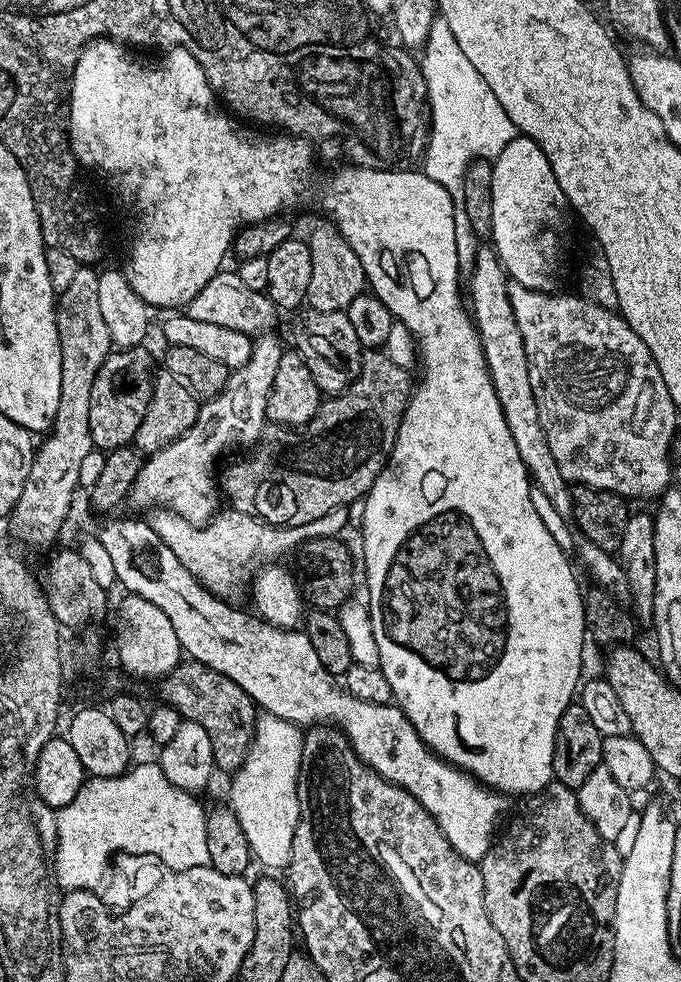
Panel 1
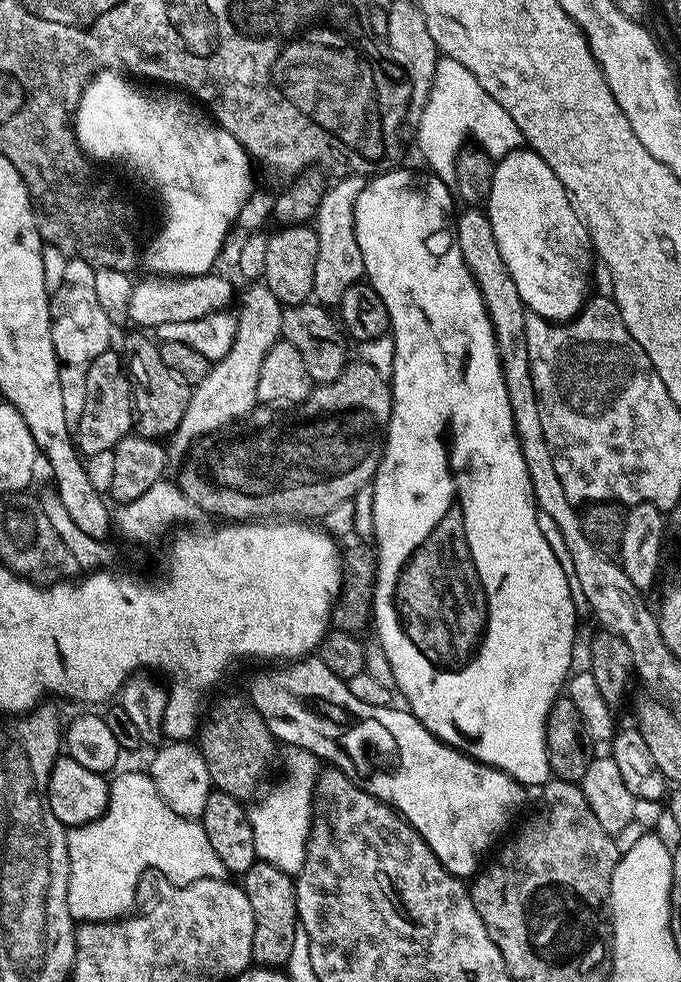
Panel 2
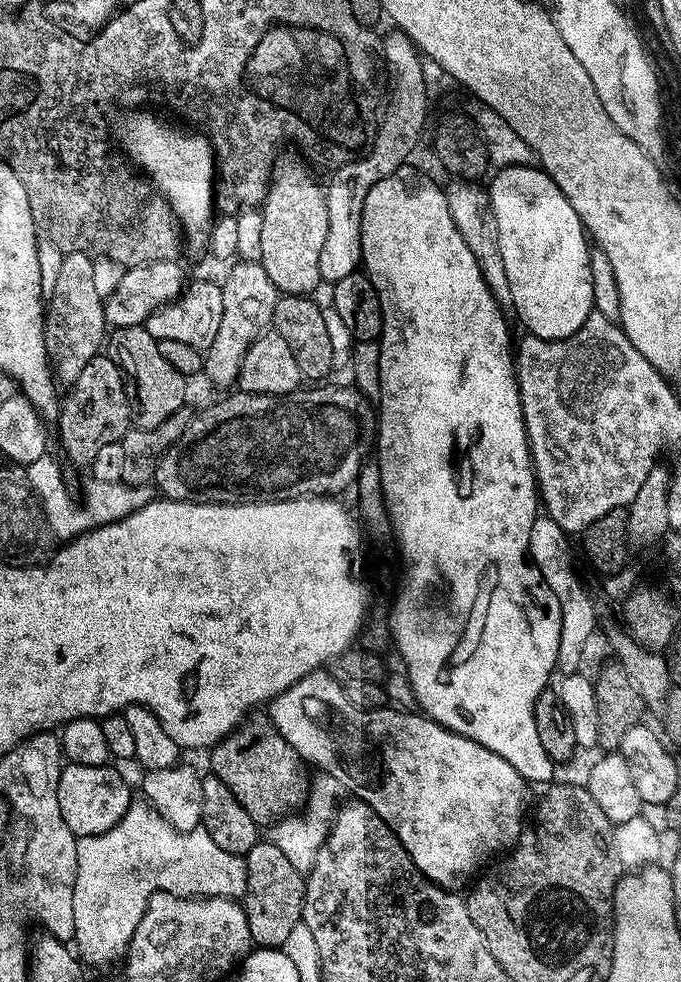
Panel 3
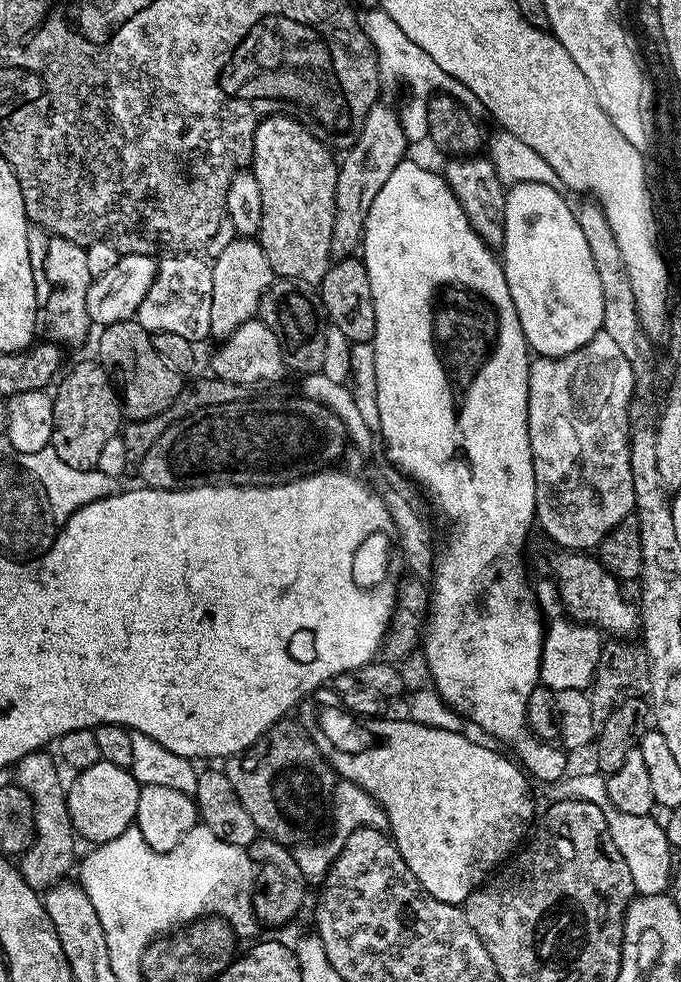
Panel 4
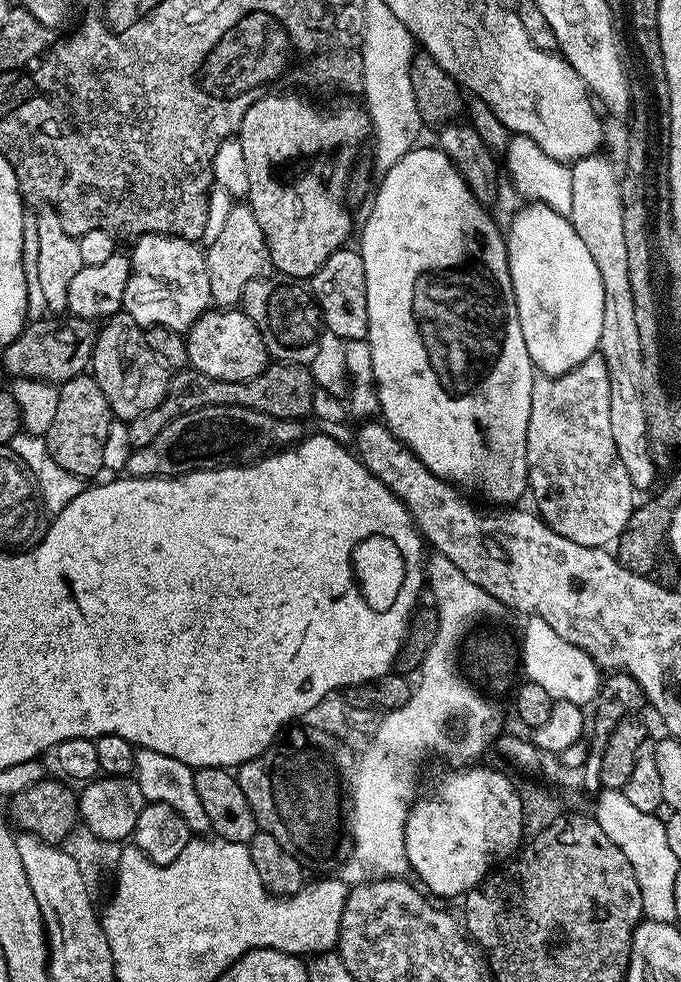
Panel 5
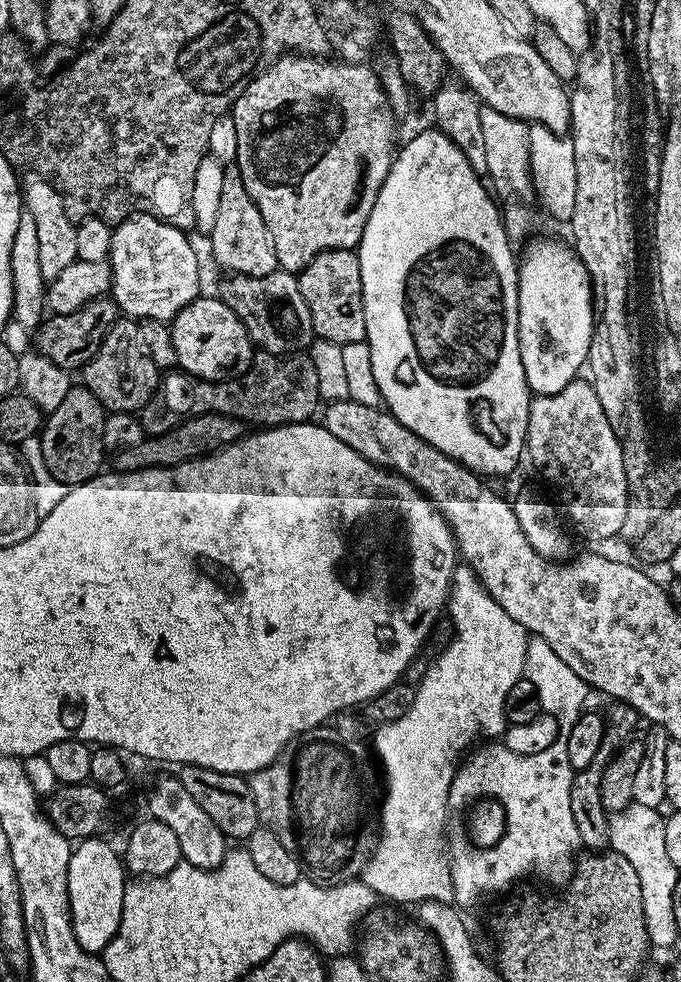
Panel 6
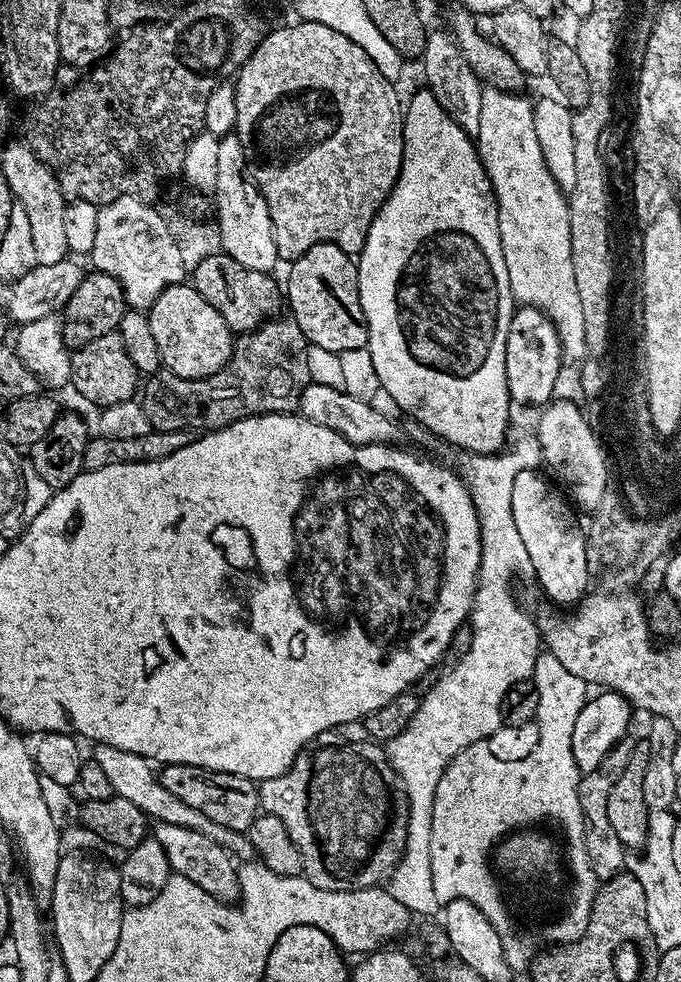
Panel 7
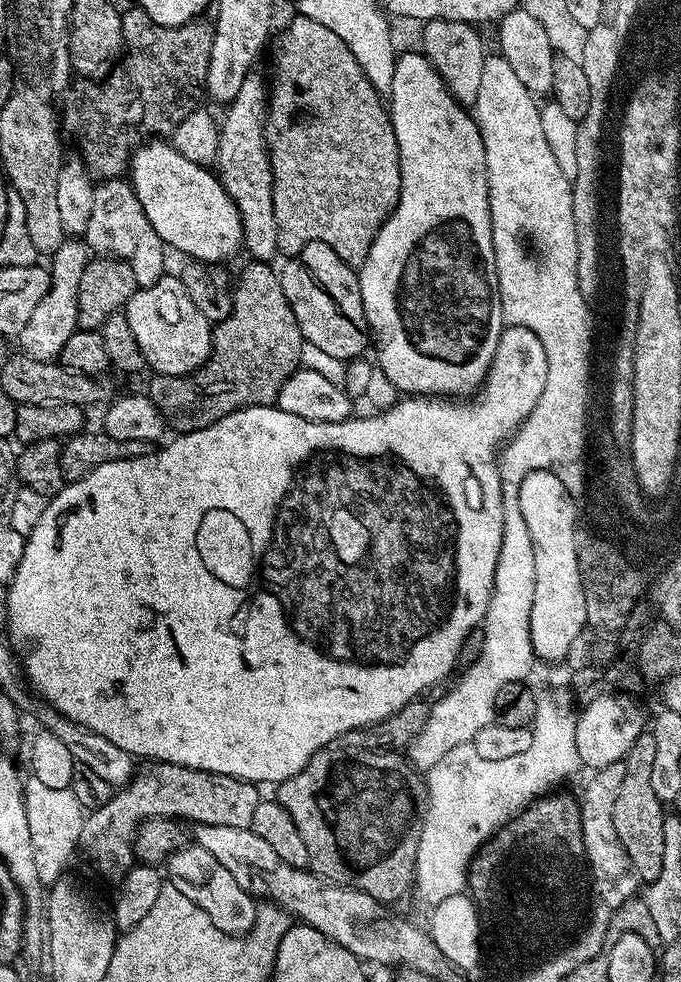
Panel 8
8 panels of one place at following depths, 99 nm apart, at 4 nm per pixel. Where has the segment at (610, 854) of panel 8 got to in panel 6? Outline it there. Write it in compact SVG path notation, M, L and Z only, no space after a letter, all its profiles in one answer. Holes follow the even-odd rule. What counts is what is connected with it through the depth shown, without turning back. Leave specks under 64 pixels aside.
M619 702L609 703L608 712L603 713L604 733L602 742L598 745L598 754L594 754L594 762L590 766L579 769L572 777L570 786L570 811L574 814L574 823L578 825L581 845L588 850L604 850L609 847L608 842L608 818L609 813L602 806L602 774L606 766L613 760L624 747L633 739L636 727L642 724L642 717L634 706Z

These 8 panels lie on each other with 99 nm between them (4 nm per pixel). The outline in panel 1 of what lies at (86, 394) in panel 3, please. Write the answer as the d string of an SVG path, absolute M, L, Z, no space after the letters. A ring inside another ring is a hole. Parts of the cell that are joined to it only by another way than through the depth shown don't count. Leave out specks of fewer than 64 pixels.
M147 347L130 348L127 350L113 350L108 353L102 370L98 370L98 378L94 378L94 390L90 390L90 438L92 447L112 452L116 448L129 447L138 434L138 426L142 426L142 418L146 418L146 406L150 406L152 397L152 356L147 352Z

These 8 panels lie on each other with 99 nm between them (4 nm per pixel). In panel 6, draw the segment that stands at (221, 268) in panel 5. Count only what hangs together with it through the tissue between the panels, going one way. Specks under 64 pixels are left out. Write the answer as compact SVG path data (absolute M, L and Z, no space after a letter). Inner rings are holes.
M235 166L229 167L222 178L222 198L218 201L218 218L214 218L214 230L210 234L212 240L212 256L225 268L225 273L237 276L265 276L277 271L274 254L274 238L270 238L270 230L266 230L266 222L262 222L262 214L258 214L258 206L250 194L246 194L246 186Z

